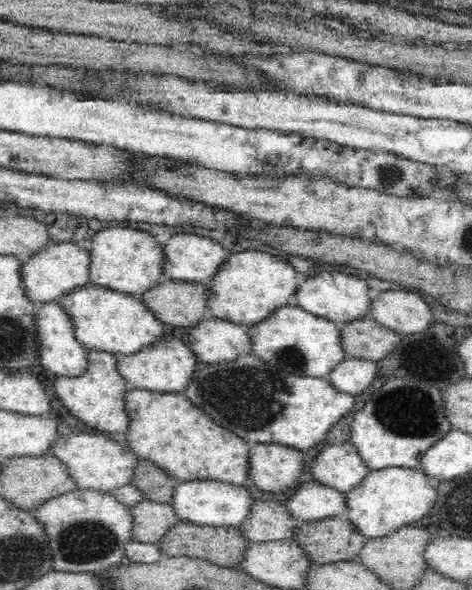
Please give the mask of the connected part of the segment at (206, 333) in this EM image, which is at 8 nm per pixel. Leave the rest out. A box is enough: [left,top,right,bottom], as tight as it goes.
[188,317,251,364]

